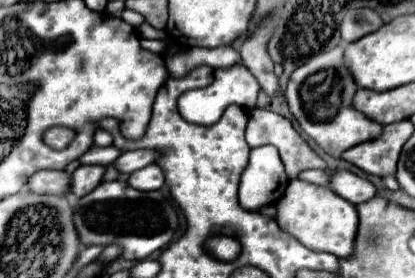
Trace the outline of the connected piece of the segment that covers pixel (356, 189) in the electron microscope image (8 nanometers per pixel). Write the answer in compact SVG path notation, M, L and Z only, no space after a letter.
M336 171L332 175L330 185L332 185L334 193L338 193L342 199L350 201L352 205L360 205L360 203L372 199L376 193L376 187L370 181L358 177L350 171Z

